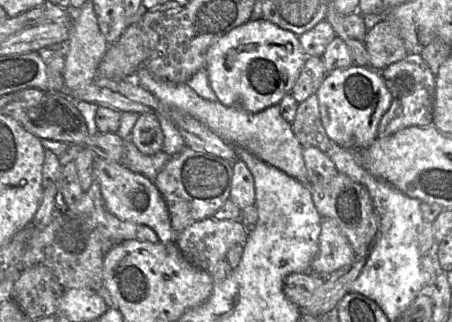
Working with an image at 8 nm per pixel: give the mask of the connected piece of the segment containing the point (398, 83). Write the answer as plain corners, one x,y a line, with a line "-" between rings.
409,53
404,59
390,64
381,76
392,100
378,125
378,137
386,137
411,126
429,126
433,123
435,76
419,53

